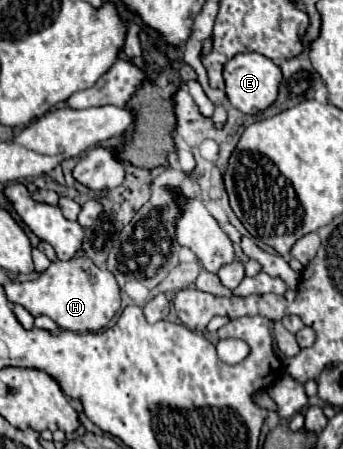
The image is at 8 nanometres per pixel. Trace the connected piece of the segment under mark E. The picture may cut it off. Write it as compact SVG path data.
M240 53L226 63L224 81L226 81L226 95L232 107L236 107L242 113L254 115L268 109L276 101L278 87L282 81L282 71L272 59L260 53Z

